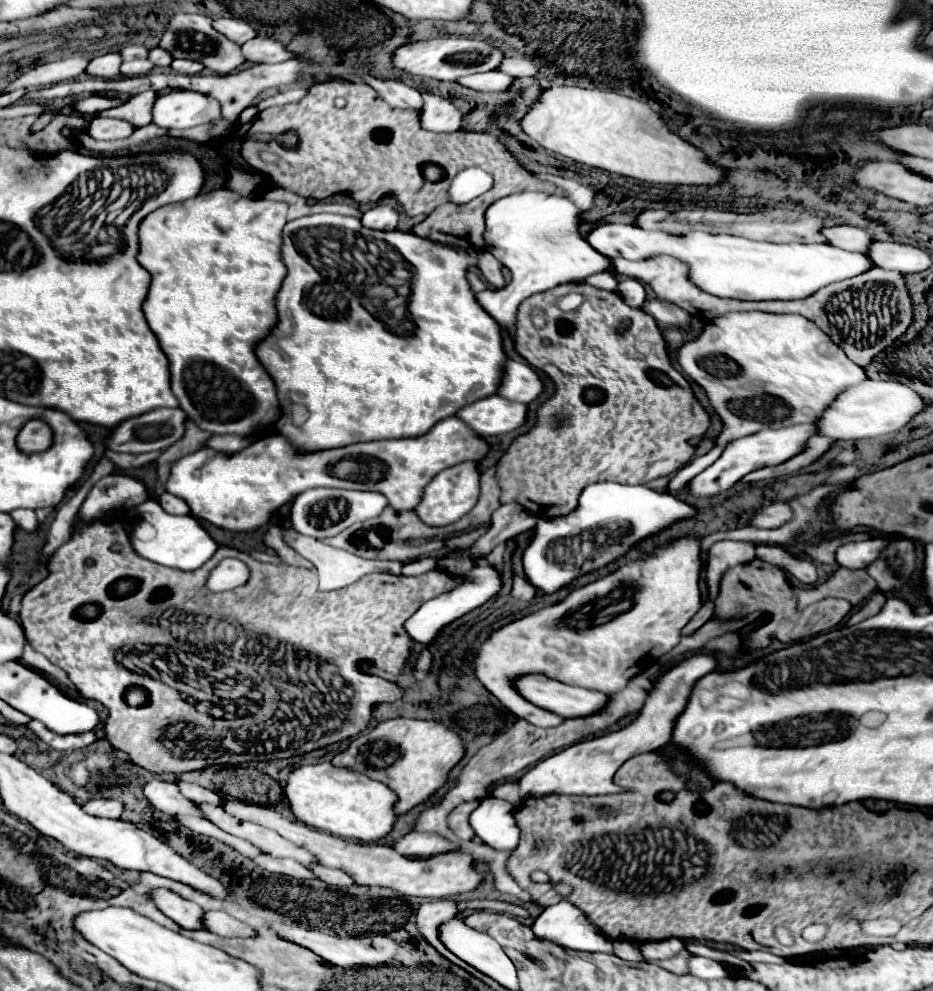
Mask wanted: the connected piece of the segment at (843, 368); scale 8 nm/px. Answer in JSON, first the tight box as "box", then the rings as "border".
{"box":[668,310,866,492],"border":[[[758,310],[728,312],[712,318],[696,338],[686,342],[678,350],[678,362],[682,370],[706,392],[710,406],[722,420],[722,432],[717,437],[716,446],[709,453],[690,462],[670,480],[668,484],[670,492],[680,490],[698,472],[702,472],[706,466],[714,463],[728,442],[766,428],[782,428],[782,426],[814,422],[818,418],[818,412],[822,412],[832,402],[832,398],[838,396],[838,392],[866,380],[864,370],[858,364],[850,362],[844,350],[836,346],[828,338],[828,334],[818,330],[814,322],[794,314],[770,314]]]}

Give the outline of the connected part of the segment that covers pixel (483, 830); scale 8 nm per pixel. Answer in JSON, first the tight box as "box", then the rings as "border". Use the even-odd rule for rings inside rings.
{"box":[468,798,518,850],"border":[[[484,798],[470,814],[468,824],[474,834],[494,850],[514,850],[518,846],[518,826],[514,822],[514,806],[506,800]]]}

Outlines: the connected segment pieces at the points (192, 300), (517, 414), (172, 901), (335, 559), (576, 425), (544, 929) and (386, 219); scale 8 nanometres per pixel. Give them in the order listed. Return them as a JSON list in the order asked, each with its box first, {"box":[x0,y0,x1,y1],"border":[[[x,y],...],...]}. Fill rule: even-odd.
[{"box":[136,188,288,436],"border":[[[222,188],[186,202],[166,204],[140,224],[140,252],[136,260],[152,276],[142,310],[146,310],[148,326],[170,362],[170,384],[180,408],[196,426],[210,434],[250,436],[260,424],[274,424],[280,418],[274,382],[258,362],[254,346],[270,334],[278,316],[274,294],[286,276],[286,266],[282,266],[278,256],[286,214],[288,204],[284,202],[244,198]]]},{"box":[456,394,526,436],"border":[[[492,394],[460,408],[456,416],[480,436],[506,434],[524,424],[526,404],[510,402],[506,398],[498,398],[496,394]]]},{"box":[150,888,204,930],"border":[[[166,888],[152,890],[150,898],[162,914],[172,918],[182,928],[186,928],[186,930],[204,930],[204,924],[202,924],[204,910],[198,904],[194,904],[190,900],[184,900],[178,894],[174,894]]]},{"box":[284,530,402,590],"border":[[[284,530],[284,540],[298,552],[302,554],[306,560],[310,560],[314,564],[314,568],[318,570],[318,578],[320,578],[320,590],[336,590],[336,588],[344,588],[352,582],[356,582],[358,578],[362,578],[364,574],[370,572],[388,572],[388,574],[400,574],[402,570],[402,562],[398,560],[368,560],[368,558],[360,558],[356,554],[332,548],[328,544],[316,542],[314,538],[306,538],[302,534],[298,534],[296,530]]]},{"box":[496,282,710,516],"border":[[[568,282],[554,290],[526,298],[516,316],[516,352],[530,366],[548,372],[546,376],[554,382],[556,390],[552,398],[538,406],[532,428],[526,434],[516,436],[500,458],[496,468],[498,484],[502,488],[500,502],[520,502],[524,506],[524,500],[528,500],[542,506],[544,516],[566,514],[578,504],[578,494],[582,488],[592,482],[614,480],[620,484],[646,484],[652,478],[674,472],[690,460],[694,446],[688,444],[688,440],[702,436],[708,430],[710,416],[694,398],[690,382],[670,364],[666,342],[650,314],[630,310],[630,306],[626,306],[616,292]],[[570,292],[582,294],[584,302],[574,312],[564,312],[556,306],[556,302],[560,296]],[[532,308],[540,308],[544,312],[544,328],[536,328],[532,324]],[[624,318],[630,320],[630,328],[624,334],[618,334],[616,328]],[[556,414],[566,416],[566,426],[550,426],[550,418]]]},{"box":[532,902,612,952],"border":[[[558,902],[554,906],[544,908],[544,912],[536,918],[532,926],[534,934],[542,940],[554,942],[558,946],[570,948],[570,950],[582,950],[582,952],[612,952],[612,940],[606,938],[594,924],[588,922],[586,914],[580,908],[574,908],[570,902]]]},{"box":[362,204,400,230],"border":[[[378,204],[378,206],[364,212],[362,224],[372,230],[396,230],[398,218],[400,218],[400,214],[394,208]]]}]

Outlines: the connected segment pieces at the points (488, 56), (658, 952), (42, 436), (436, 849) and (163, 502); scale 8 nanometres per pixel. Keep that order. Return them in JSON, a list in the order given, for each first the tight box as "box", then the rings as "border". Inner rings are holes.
[{"box":[392,36,502,80],"border":[[[442,36],[430,40],[416,40],[408,42],[394,50],[392,64],[396,70],[422,76],[422,78],[436,78],[436,80],[456,80],[460,76],[496,70],[498,62],[502,60],[502,52],[488,42],[464,38],[464,36]]]},{"box":[640,938,686,962],"border":[[[670,938],[670,940],[660,940],[660,942],[642,942],[640,944],[640,954],[646,962],[656,962],[656,960],[666,960],[676,956],[686,948],[686,942],[680,938]]]},{"box":[18,420,52,454],"border":[[[30,420],[18,434],[18,448],[26,454],[40,454],[52,446],[52,430],[42,420]]]},{"box":[392,832,456,858],"border":[[[410,832],[402,838],[398,838],[392,848],[402,854],[402,856],[410,856],[410,858],[428,858],[428,856],[436,856],[440,852],[452,852],[456,850],[456,844],[452,844],[446,838],[438,838],[436,834],[418,834],[418,832]]]},{"box":[158,492,190,514],"border":[[[164,492],[164,494],[158,498],[158,504],[160,504],[168,514],[190,514],[188,504],[186,504],[182,498],[178,498],[178,496],[170,494],[170,492]]]}]

